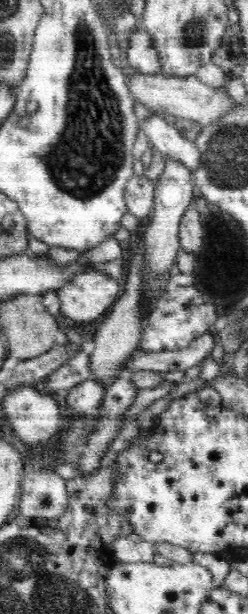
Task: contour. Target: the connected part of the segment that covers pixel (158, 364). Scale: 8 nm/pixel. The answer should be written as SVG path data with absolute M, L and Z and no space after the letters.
M207 331L189 346L178 351L143 352L137 349L125 362L124 374L129 371L185 371L187 368L193 368L193 366L200 364L213 352L215 340L217 340L217 335L215 337L213 333Z

